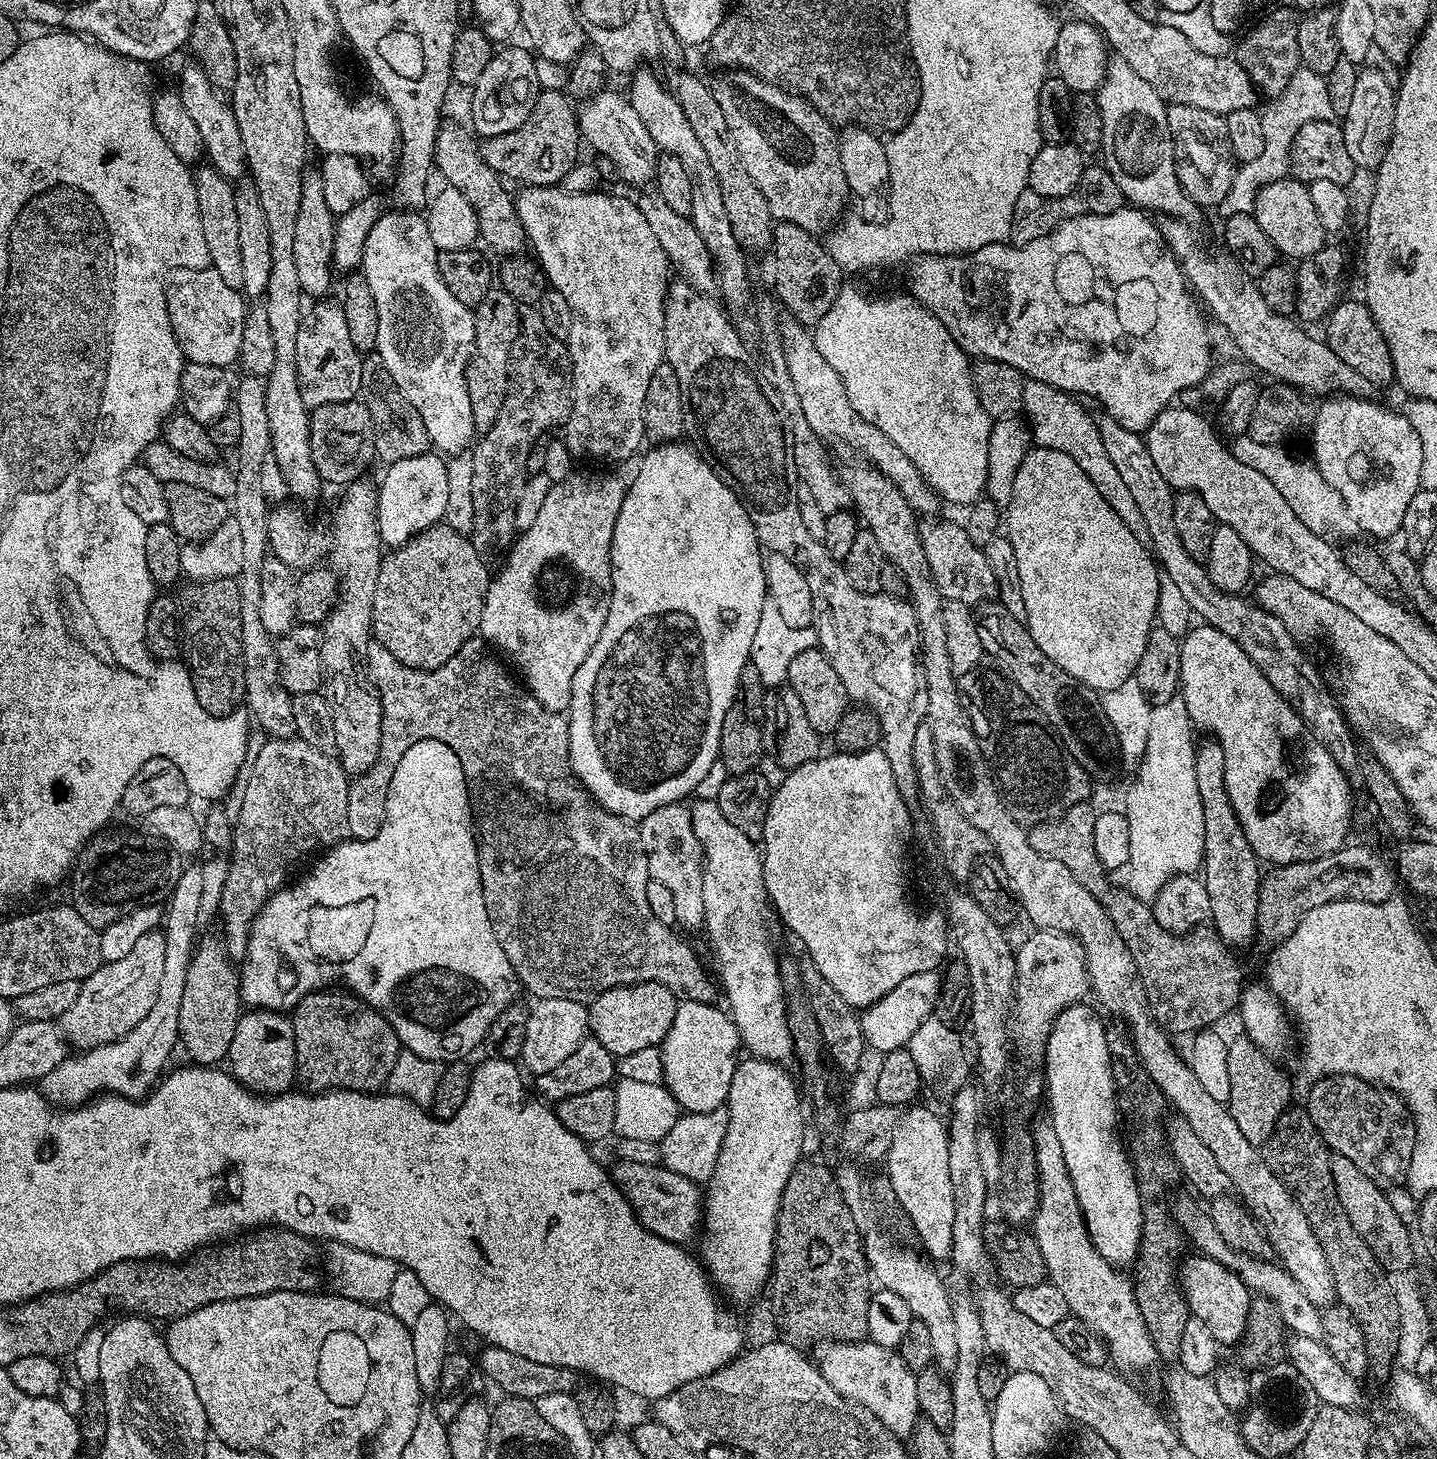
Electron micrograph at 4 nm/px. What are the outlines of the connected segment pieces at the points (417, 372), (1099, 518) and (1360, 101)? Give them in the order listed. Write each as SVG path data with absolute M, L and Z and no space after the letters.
M389 210L384 213L382 218L378 218L378 222L374 222L374 228L370 230L370 236L366 238L362 274L366 278L366 282L370 282L370 290L374 294L374 306L378 306L378 342L374 350L378 354L382 354L382 362L386 366L386 370L390 370L390 378L394 378L398 390L402 390L402 394L406 394L406 402L410 402L410 406L414 406L414 410L418 410L422 422L426 422L426 434L431 447L440 454L459 454L469 447L470 441L477 435L474 414L470 414L470 390L464 377L464 372L468 368L468 360L472 357L476 317L473 309L458 302L458 298L454 298L454 294L450 294L450 290L446 290L446 282L442 282L442 274L438 274L436 265L438 249L430 238L427 219L421 213L419 216L418 213L419 211L416 210Z
M1039 446L1029 447L1026 458L1022 458L1022 466L1018 466L1018 474L1014 474L1014 494L1006 509L1006 535L1018 558L1018 578L1022 582L1022 598L1026 602L1024 620L1034 642L1038 642L1038 650L1042 650L1042 654L1046 654L1050 662L1062 666L1062 670L1066 670L1070 678L1078 678L1078 682L1090 686L1095 692L1114 690L1114 686L1122 686L1122 682L1133 679L1138 658L1142 658L1142 650L1146 650L1146 638L1156 624L1158 586L1162 572L1145 541L1135 536L1130 526L1126 526L1126 522L1122 522L1122 518L1118 518L1118 514L1110 510L1110 502L1106 502L1106 498L1098 494L1098 486L1094 486L1094 482L1090 482L1090 478L1082 474L1082 466L1078 466L1078 462L1070 458L1070 454Z
M1365 67L1357 71L1354 82L1354 94L1350 101L1350 110L1342 118L1346 150L1354 158L1357 169L1375 170L1382 158L1386 158L1386 146L1394 134L1394 110L1396 109L1396 88L1376 68Z

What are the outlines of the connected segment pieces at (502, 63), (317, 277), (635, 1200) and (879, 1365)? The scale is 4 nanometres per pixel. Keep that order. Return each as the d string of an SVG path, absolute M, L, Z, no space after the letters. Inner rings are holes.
M504 46L490 58L490 62L486 62L486 70L482 70L482 75L478 77L476 83L471 85L472 92L472 124L475 135L480 138L489 136L501 136L502 134L510 134L514 130L518 130L518 126L522 126L522 122L526 122L526 118L530 118L530 114L536 105L536 97L540 95L542 89L540 79L538 78L538 70L536 69L537 57L533 55L527 47L524 48L508 48L512 46Z
M312 170L305 175L302 184L302 200L298 218L294 221L294 263L298 270L300 291L305 297L324 298L329 295L334 267L334 236L337 217L326 206L326 194L322 194L322 180L319 171Z
M617 1159L615 1163L610 1168L612 1181L628 1199L646 1231L681 1246L687 1245L687 1240L697 1239L702 1228L702 1188L697 1181L674 1174L674 1170L665 1168L661 1163L626 1162L622 1159Z
M870 1339L862 1340L829 1340L821 1343L820 1360L818 1367L822 1378L842 1394L842 1398L851 1400L854 1404L861 1404L886 1430L890 1430L893 1436L908 1438L913 1435L916 1422L921 1417L920 1407L918 1406L918 1386L916 1385L916 1373L907 1368L906 1362L903 1361L899 1351L886 1346L878 1346Z

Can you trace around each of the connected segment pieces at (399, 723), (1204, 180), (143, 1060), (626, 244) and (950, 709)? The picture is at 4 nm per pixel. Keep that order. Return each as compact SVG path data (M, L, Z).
M374 638L368 641L368 669L372 675L372 681L376 683L376 689L380 695L382 702L382 742L378 750L378 758L374 762L374 766L370 766L368 772L362 773L360 776L355 777L349 786L349 833L353 840L369 840L378 834L378 830L382 830L384 819L386 818L386 802L392 790L392 779L394 778L394 770L398 766L398 762L402 758L402 754L410 746L414 746L423 740L437 740L438 742L446 742L446 746L450 746L454 750L454 754L458 754L458 762L462 762L462 774L466 774L466 786L468 787L468 796L472 799L472 814L474 817L475 827L478 829L476 838L476 849L478 850L478 866L480 867L480 877L482 878L482 898L486 902L486 914L490 914L490 922L494 926L494 934L498 938L498 946L502 946L502 950L506 950L506 958L510 958L510 966L514 966L516 971L516 978L520 981L523 991L533 992L533 997L536 1000L545 1000L546 998L566 998L567 1000L580 1000L595 997L597 994L610 990L611 988L621 988L623 984L645 984L646 982L658 982L662 986L666 986L672 992L675 992L677 997L685 1000L697 1000L698 1002L706 1002L707 1004L713 1003L718 996L718 984L715 979L712 980L708 977L708 972L704 969L702 961L696 957L696 952L679 936L679 931L673 930L669 925L658 922L658 918L654 918L654 914L650 910L650 906L646 902L646 886L649 882L648 874L648 859L644 853L644 843L640 837L639 827L633 821L624 820L621 816L615 816L613 812L607 812L601 804L597 804L593 800L587 790L581 786L580 781L572 774L572 767L568 764L568 751L570 750L570 734L568 733L568 718L563 712L551 712L546 710L546 706L542 706L542 702L538 702L538 698L534 698L534 694L524 687L523 683L515 675L508 676L508 672L491 656L493 653L486 647L485 641L480 638L473 638L468 640L462 646L462 650L458 650L458 654L454 654L454 658L450 658L442 666L438 666L434 670L422 671L420 668L411 668L402 662L398 662L398 658L394 658L394 654L390 654L390 650L386 650L386 646L382 646Z
M1168 104L1168 130L1176 155L1176 174L1184 193L1201 209L1215 209L1230 194L1230 186L1236 177L1238 161L1230 146L1230 134L1226 130L1226 119L1210 110L1198 110L1198 106Z
M199 866L185 867L178 878L178 886L174 886L171 896L166 901L168 912L166 908L162 916L162 931L166 938L166 963L162 969L162 986L158 986L158 999L154 1001L153 1008L146 1013L146 1018L142 1018L142 1022L138 1022L138 1026L134 1026L134 1030L130 1030L130 1034L98 1048L89 1048L79 1054L69 1055L67 1060L54 1066L54 1070L50 1070L50 1074L46 1074L38 1081L40 1091L47 1100L52 1101L53 1105L79 1106L89 1103L101 1094L125 1096L127 1100L142 1100L165 1075L166 1069L169 1067L168 1059L171 1058L172 1051L177 1051L180 1038L178 1013L182 1007L182 986L186 986L186 970L192 961L192 953L198 938L198 931L196 932L200 921L198 906L202 906L202 870Z
M533 184L531 186L524 186L519 189L520 193L515 193L514 203L516 206L516 213L520 219L520 225L524 228L524 234L527 243L530 248L533 248L535 259L538 261L541 268L544 269L544 276L548 279L548 283L551 288L558 290L558 294L562 294L562 298L566 298L566 302L570 306L570 314L572 315L572 321L570 322L570 334L566 341L568 345L568 356L572 359L572 409L568 415L568 419L564 421L562 425L562 439L564 445L570 450L570 454L573 458L579 458L580 456L584 460L601 460L604 464L613 464L613 466L619 465L626 459L635 457L637 453L641 451L640 444L645 443L644 439L644 407L646 406L646 389L650 386L650 378L654 375L654 370L658 370L658 366L665 363L664 359L664 302L668 298L668 285L670 283L670 261L667 254L662 250L662 245L659 244L658 238L654 238L654 233L650 230L650 225L646 223L646 218L642 218L642 210L639 203L635 199L627 200L624 196L607 196L606 193L600 192L601 190L593 190L590 192L569 192L560 186L549 186L546 184Z
M867 462L856 463L860 464L848 464L845 468L839 469L840 480L846 486L846 490L850 490L855 515L863 523L865 520L868 523L865 524L867 531L872 532L874 538L878 538L878 546L884 552L885 561L893 564L906 578L907 599L916 609L916 617L918 618L920 647L922 649L922 675L928 682L926 724L932 730L936 769L940 772L940 781L944 784L948 799L954 802L954 806L958 806L960 813L983 834L990 848L996 851L997 857L995 856L995 859L998 861L1000 869L1006 874L1010 886L1015 890L1016 899L1020 902L1023 915L1025 917L1028 915L1036 923L1037 929L1049 932L1069 932L1071 936L1075 936L1080 941L1080 946L1084 951L1084 965L1088 971L1090 992L1093 997L1096 995L1097 1002L1095 1001L1095 1003L1097 1005L1104 1004L1106 1011L1121 1016L1128 1023L1128 1028L1132 1031L1130 1043L1134 1049L1135 1059L1140 1059L1145 1074L1152 1079L1149 1081L1159 1089L1161 1097L1167 1103L1169 1100L1180 1111L1177 1112L1179 1119L1190 1122L1190 1130L1194 1130L1194 1134L1198 1134L1198 1138L1202 1138L1202 1143L1213 1152L1214 1158L1218 1158L1218 1166L1222 1166L1229 1185L1234 1189L1235 1195L1239 1197L1244 1207L1252 1213L1253 1220L1259 1224L1261 1232L1268 1239L1268 1245L1272 1247L1275 1259L1279 1261L1284 1271L1290 1274L1290 1278L1294 1278L1294 1282L1298 1282L1298 1286L1302 1286L1302 1294L1306 1294L1306 1298L1310 1298L1310 1302L1314 1302L1317 1306L1331 1305L1336 1300L1336 1286L1334 1274L1330 1272L1330 1262L1326 1262L1326 1250L1322 1250L1322 1242L1318 1242L1318 1238L1314 1238L1314 1230L1310 1230L1310 1222L1306 1222L1306 1214L1300 1209L1296 1199L1292 1197L1292 1191L1280 1181L1278 1174L1274 1174L1274 1170L1264 1158L1263 1151L1257 1145L1246 1142L1246 1134L1242 1134L1242 1130L1238 1130L1238 1122L1234 1122L1227 1104L1218 1102L1218 1098L1213 1098L1204 1089L1202 1082L1198 1082L1198 1078L1194 1078L1194 1070L1188 1065L1187 1059L1176 1053L1175 1046L1168 1041L1171 1040L1169 1033L1165 1032L1152 1017L1149 989L1146 987L1139 970L1136 969L1136 963L1126 946L1126 942L1122 942L1122 934L1116 928L1115 919L1108 915L1103 903L1097 900L1094 894L1090 894L1090 890L1086 890L1086 886L1082 886L1082 882L1078 878L1074 878L1074 874L1070 874L1070 870L1066 866L1062 866L1062 862L1038 854L1038 850L1034 850L1034 846L1030 846L1027 831L1018 822L1014 822L1014 818L1010 818L1006 806L1000 799L1000 790L996 787L988 762L984 759L984 752L980 749L980 741L972 733L972 723L968 717L968 712L964 709L964 703L960 700L960 692L956 688L957 677L950 666L950 656L946 654L946 629L943 628L942 623L945 599L932 580L932 571L926 562L926 552L920 541L917 513L913 512L911 506L902 498L898 486L894 486L894 482L890 478L883 476L877 468L873 468Z

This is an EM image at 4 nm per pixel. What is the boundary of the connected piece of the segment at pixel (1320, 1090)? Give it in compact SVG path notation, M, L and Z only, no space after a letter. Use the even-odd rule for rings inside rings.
M1325 1076L1308 1092L1306 1111L1318 1134L1335 1155L1350 1158L1366 1178L1381 1186L1408 1175L1410 1158L1416 1149L1416 1123L1404 1099L1388 1088L1371 1084L1357 1076Z

